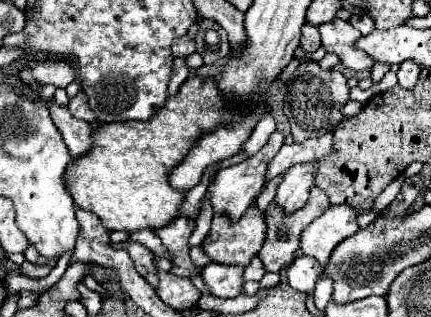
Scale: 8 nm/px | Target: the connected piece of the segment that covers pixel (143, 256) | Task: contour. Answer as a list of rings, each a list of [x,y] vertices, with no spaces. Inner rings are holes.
[[[125,243],[123,247],[127,249],[129,257],[133,259],[137,273],[141,273],[149,281],[149,285],[157,287],[157,269],[153,265],[153,257],[155,255],[149,249],[145,249],[143,245],[139,245],[139,243],[133,243],[133,245],[131,243]]]

